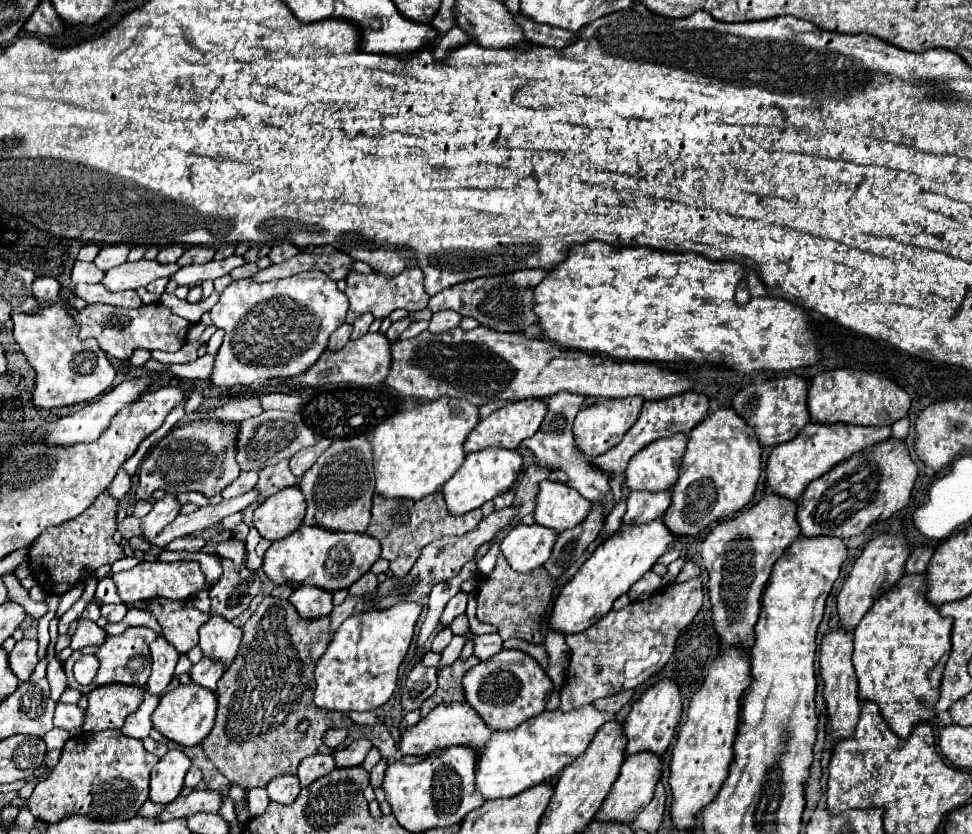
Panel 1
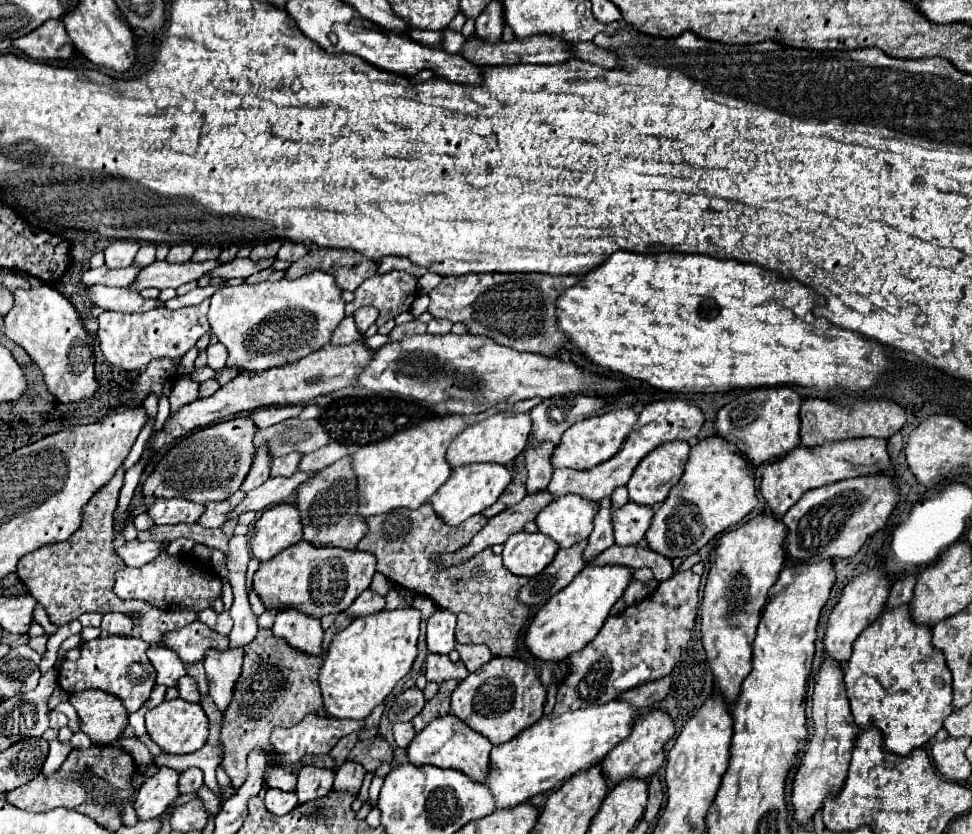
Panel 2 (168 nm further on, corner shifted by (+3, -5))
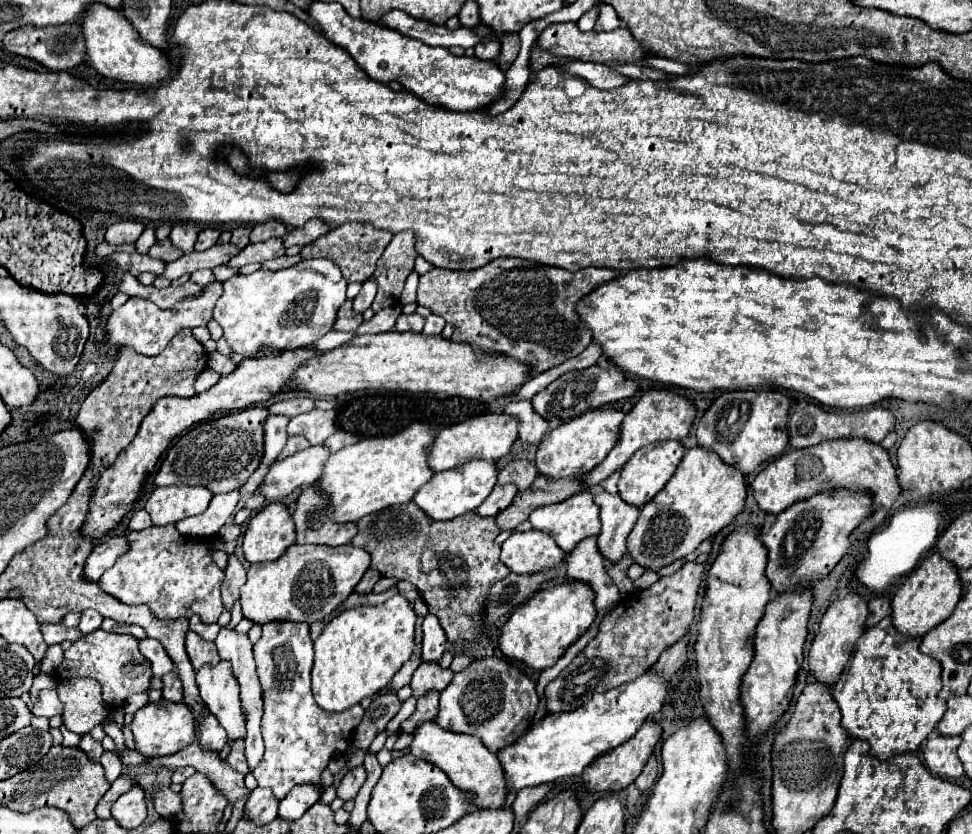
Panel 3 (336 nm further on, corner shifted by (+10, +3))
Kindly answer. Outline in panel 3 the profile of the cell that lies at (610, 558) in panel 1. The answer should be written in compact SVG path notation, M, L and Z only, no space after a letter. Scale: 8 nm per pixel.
M583 582L559 584L537 592L525 604L521 604L505 622L499 634L499 648L507 658L519 660L533 670L551 668L565 650L579 640L593 624L597 610L593 606L593 590Z

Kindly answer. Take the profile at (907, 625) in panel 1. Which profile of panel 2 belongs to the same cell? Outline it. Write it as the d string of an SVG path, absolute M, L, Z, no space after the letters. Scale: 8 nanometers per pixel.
M908 604L886 610L862 630L852 646L850 660L844 664L844 684L856 724L860 728L880 728L884 734L884 748L900 756L924 746L942 728L944 718L952 714L952 676L946 666L944 652L932 646L930 628L912 620Z

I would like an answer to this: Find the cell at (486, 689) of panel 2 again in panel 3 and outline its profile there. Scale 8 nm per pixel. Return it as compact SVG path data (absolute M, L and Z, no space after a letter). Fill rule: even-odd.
M501 658L473 660L463 672L455 674L439 698L441 702L435 722L451 732L477 736L491 752L499 752L501 748L521 738L521 734L527 732L539 704L535 684L523 672ZM523 694L529 694L531 698L529 708L521 706Z

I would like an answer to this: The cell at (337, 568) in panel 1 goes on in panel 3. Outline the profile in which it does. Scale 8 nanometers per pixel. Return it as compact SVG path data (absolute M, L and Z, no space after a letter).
M293 544L289 550L277 560L277 562L263 562L263 564L251 564L247 570L247 582L241 586L241 608L243 618L255 622L255 624L267 624L267 622L317 622L327 618L359 584L365 570L369 568L371 556L363 548L355 548L351 544L327 548L317 544Z

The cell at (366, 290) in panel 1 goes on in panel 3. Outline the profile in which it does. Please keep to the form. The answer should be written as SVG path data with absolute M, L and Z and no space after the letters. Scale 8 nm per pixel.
M399 232L393 236L391 244L385 248L383 256L377 262L375 280L377 280L377 296L373 300L373 310L379 312L387 306L397 306L403 284L407 276L415 270L415 238L413 232Z

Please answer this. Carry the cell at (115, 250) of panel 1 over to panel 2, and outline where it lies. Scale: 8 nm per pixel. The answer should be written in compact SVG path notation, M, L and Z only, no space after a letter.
M114 240L106 250L104 250L104 260L106 268L126 268L132 264L140 244L130 242L130 240Z

